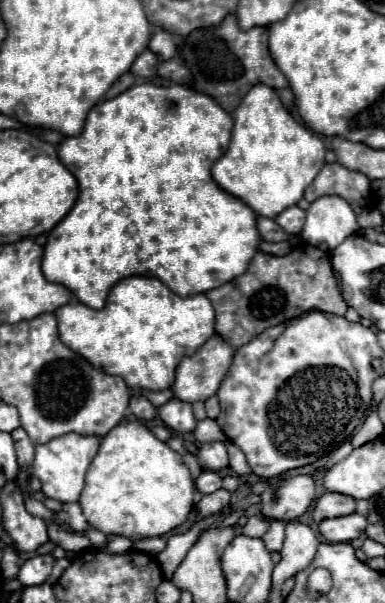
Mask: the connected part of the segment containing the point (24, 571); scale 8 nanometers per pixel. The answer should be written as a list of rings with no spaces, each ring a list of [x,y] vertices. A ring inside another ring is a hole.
[[[48,553],[48,555],[36,555],[36,557],[30,557],[18,571],[18,581],[24,585],[24,587],[30,587],[30,585],[40,585],[46,581],[46,577],[52,573],[52,565],[54,565],[54,557]]]

